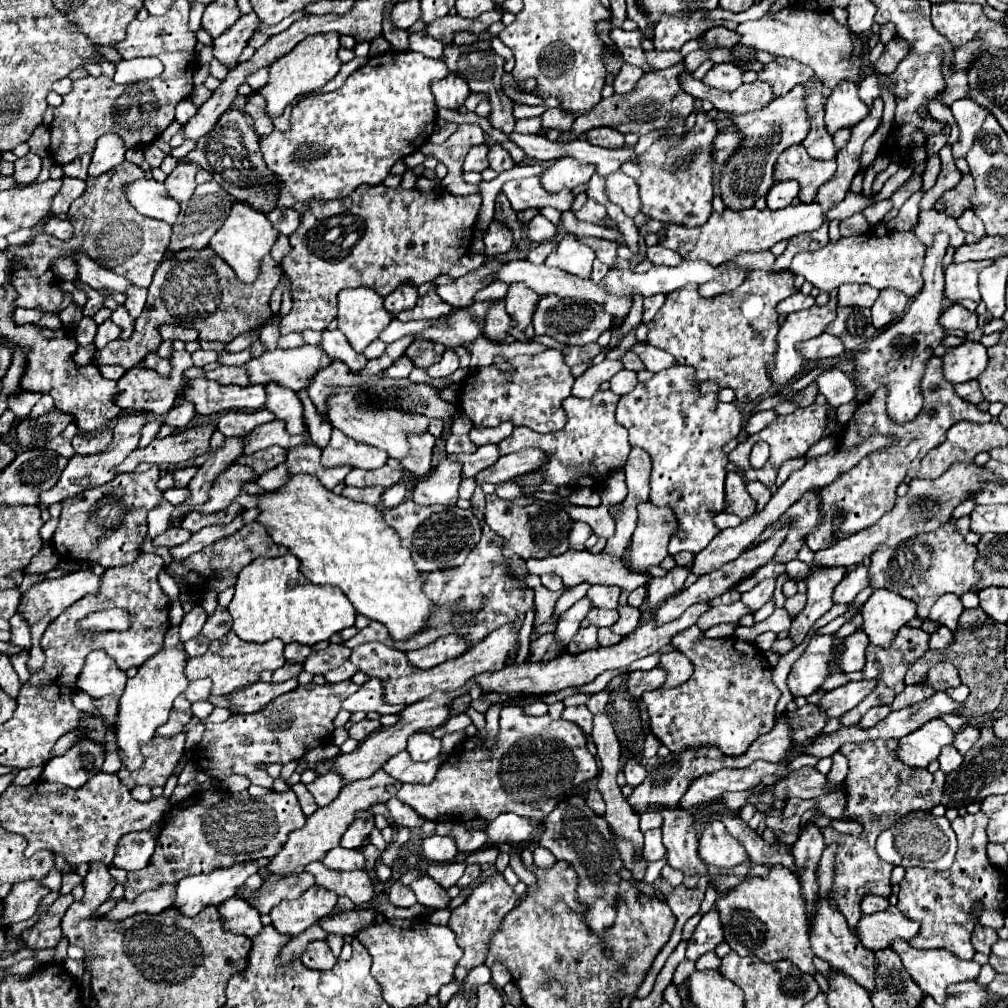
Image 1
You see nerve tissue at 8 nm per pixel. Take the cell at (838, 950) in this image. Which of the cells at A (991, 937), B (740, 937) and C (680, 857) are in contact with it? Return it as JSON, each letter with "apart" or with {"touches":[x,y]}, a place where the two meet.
{"A":"apart","B":{"touches":[809,939]},"C":"apart"}

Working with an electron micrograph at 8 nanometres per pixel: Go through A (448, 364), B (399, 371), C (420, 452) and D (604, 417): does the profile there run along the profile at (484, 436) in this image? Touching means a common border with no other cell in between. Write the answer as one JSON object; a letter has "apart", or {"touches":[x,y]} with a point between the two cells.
{"A":"apart","B":"apart","C":"apart","D":{"touches":[506,436]}}

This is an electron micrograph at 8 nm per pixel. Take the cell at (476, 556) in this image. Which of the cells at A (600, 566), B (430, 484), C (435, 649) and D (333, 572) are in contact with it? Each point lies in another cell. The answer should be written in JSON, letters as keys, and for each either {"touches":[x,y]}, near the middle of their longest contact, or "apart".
{"A":{"touches":[526,567]},"B":"apart","C":{"touches":[442,636]},"D":{"touches":[429,617]}}

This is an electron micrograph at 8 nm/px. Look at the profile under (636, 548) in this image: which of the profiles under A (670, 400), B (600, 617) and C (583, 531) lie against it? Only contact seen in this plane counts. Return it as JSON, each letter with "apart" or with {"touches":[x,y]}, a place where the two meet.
{"A":{"touches":[672,515]},"B":"apart","C":"apart"}

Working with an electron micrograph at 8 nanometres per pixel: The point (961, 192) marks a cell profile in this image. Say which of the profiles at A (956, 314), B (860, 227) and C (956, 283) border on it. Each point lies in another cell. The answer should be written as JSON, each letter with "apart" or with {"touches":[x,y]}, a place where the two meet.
{"A":"apart","B":"apart","C":"apart"}

